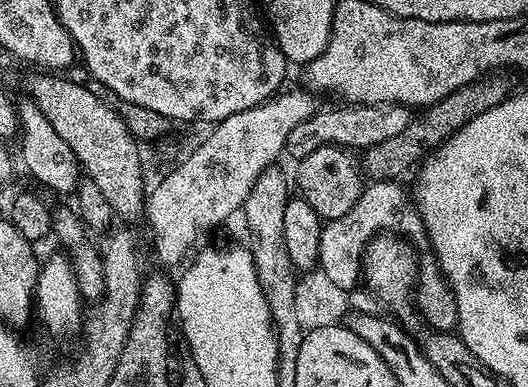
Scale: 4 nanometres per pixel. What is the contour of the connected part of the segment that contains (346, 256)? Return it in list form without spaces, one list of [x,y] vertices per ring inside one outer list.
[[[376,179],[364,186],[361,197],[357,197],[357,205],[345,213],[345,217],[328,219],[324,222],[321,233],[321,249],[319,250],[318,270],[325,273],[334,284],[351,289],[361,279],[361,256],[367,243],[374,235],[394,232],[403,222],[411,231],[420,230],[421,220],[418,211],[409,209],[403,202],[408,202],[409,191],[402,187],[402,182],[393,179]]]

